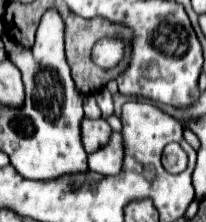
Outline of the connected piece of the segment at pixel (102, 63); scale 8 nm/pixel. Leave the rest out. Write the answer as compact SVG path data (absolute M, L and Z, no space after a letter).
M108 36L96 42L92 48L92 62L104 70L118 66L126 54L126 40L120 36Z

